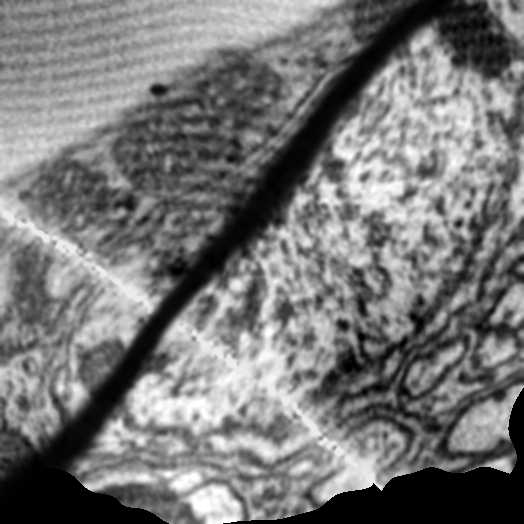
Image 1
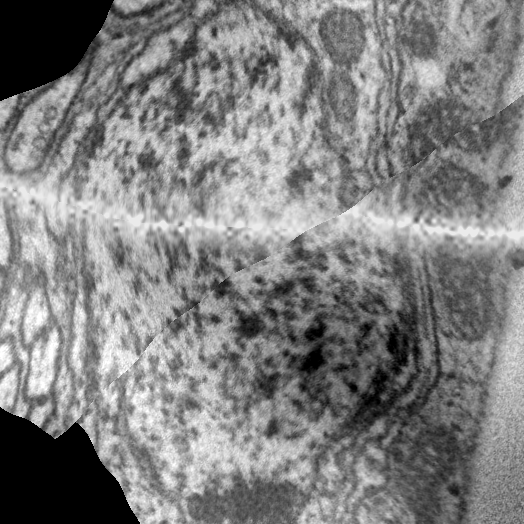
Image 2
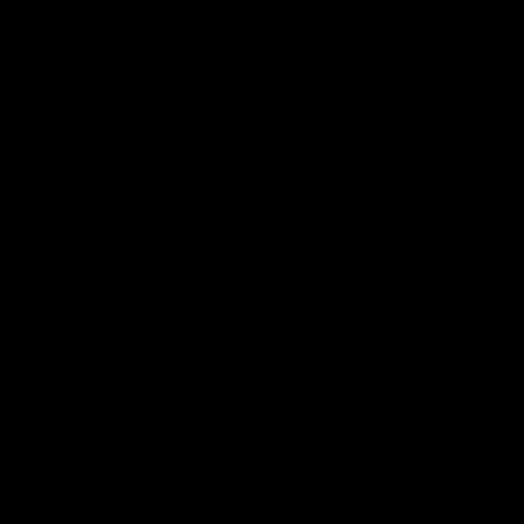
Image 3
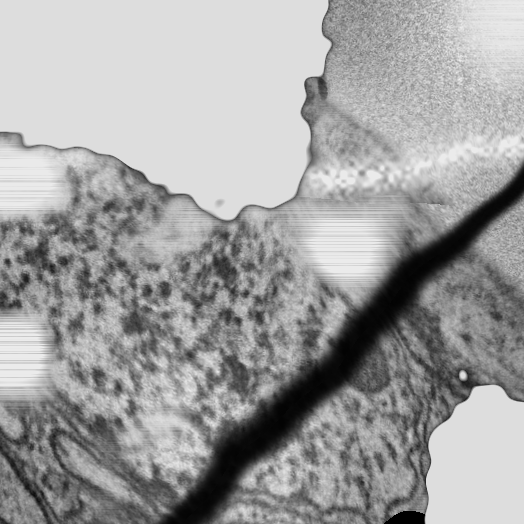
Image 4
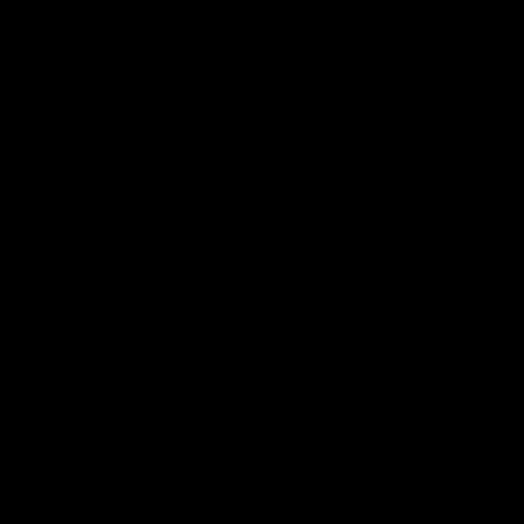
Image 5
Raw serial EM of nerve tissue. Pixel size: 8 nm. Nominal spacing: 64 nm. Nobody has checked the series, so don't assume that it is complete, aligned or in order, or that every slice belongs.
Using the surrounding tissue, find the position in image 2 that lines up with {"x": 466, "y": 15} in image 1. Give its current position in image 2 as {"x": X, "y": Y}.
{"x": 254, "y": 511}

